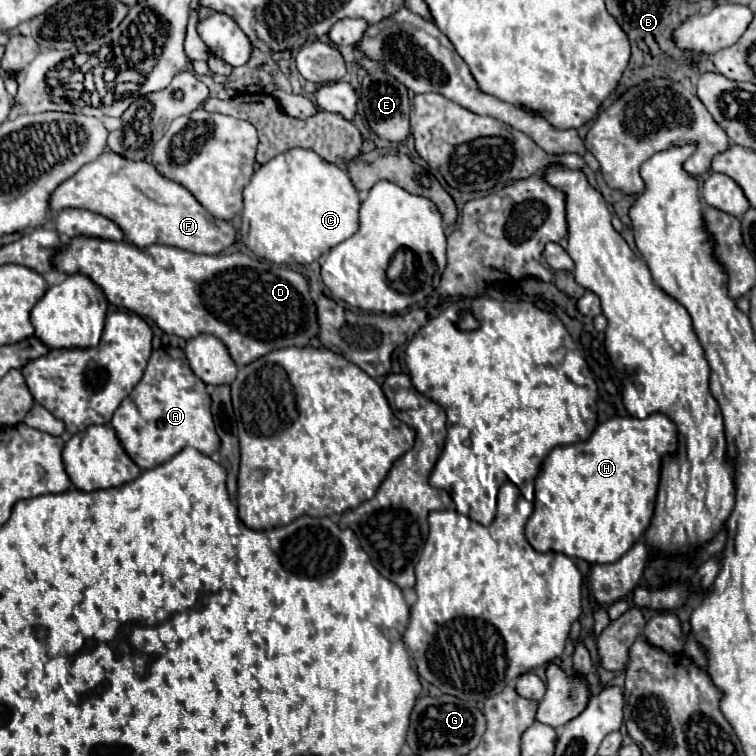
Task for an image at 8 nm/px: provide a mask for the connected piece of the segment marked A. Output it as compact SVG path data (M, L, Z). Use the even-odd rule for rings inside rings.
M181 348L153 350L141 382L115 410L111 428L129 458L143 470L171 460L183 448L195 448L211 456L221 444L209 410L209 394L205 384L189 368Z

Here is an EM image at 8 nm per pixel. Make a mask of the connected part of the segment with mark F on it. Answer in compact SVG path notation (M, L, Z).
M113 152L85 164L53 192L51 210L59 212L63 208L83 208L113 220L137 248L165 244L195 254L219 254L235 242L231 222L213 218L185 188L175 190L175 182L157 174L153 164L133 162Z

